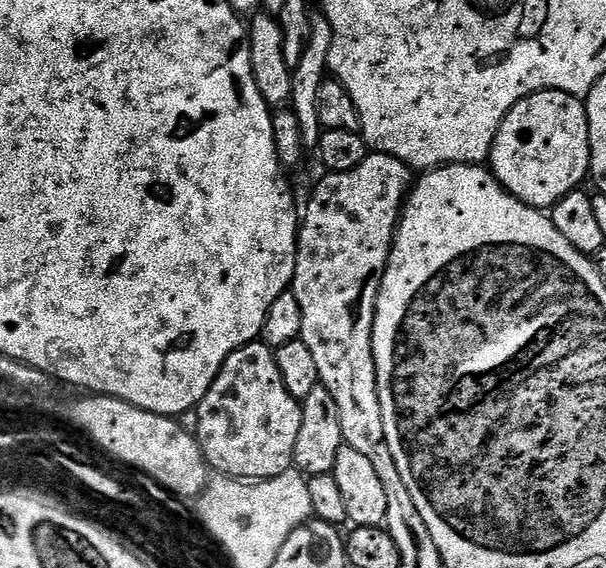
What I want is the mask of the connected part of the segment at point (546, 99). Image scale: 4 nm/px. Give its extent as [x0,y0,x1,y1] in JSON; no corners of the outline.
[488,91,590,209]

